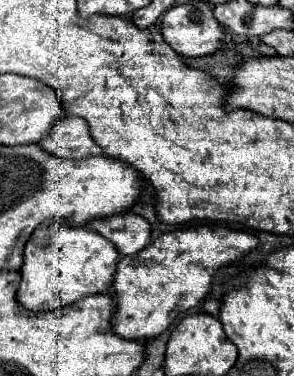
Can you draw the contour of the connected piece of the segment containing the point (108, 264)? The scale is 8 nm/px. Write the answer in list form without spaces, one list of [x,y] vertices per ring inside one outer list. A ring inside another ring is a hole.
[[[60,223],[42,225],[24,247],[24,275],[18,287],[18,303],[30,311],[50,311],[72,305],[88,295],[110,291],[116,275],[118,249],[96,231],[64,227]]]

